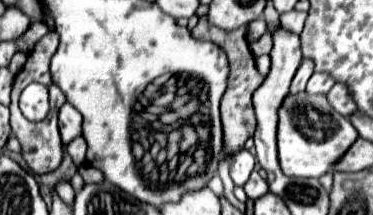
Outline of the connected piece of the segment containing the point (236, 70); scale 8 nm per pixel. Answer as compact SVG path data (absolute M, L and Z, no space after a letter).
M200 17L198 25L192 29L192 37L194 39L206 39L216 43L220 49L226 51L228 55L228 65L230 65L230 75L228 75L228 87L226 93L222 95L222 103L220 103L220 119L222 119L222 131L224 131L224 153L222 157L234 157L236 153L240 153L244 149L244 143L254 135L256 129L256 119L254 119L254 107L252 107L252 93L262 85L264 77L256 71L254 65L254 57L252 51L246 43L246 35L244 35L246 27L240 27L236 31L222 31L214 25L210 25L206 21L206 17Z

